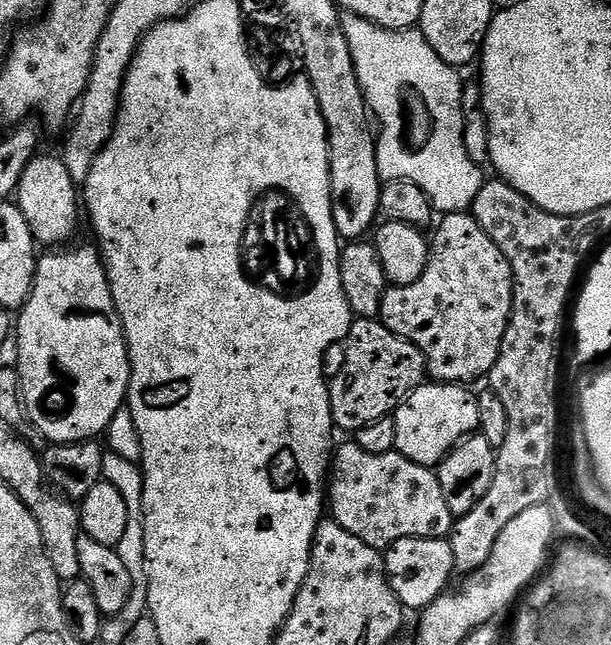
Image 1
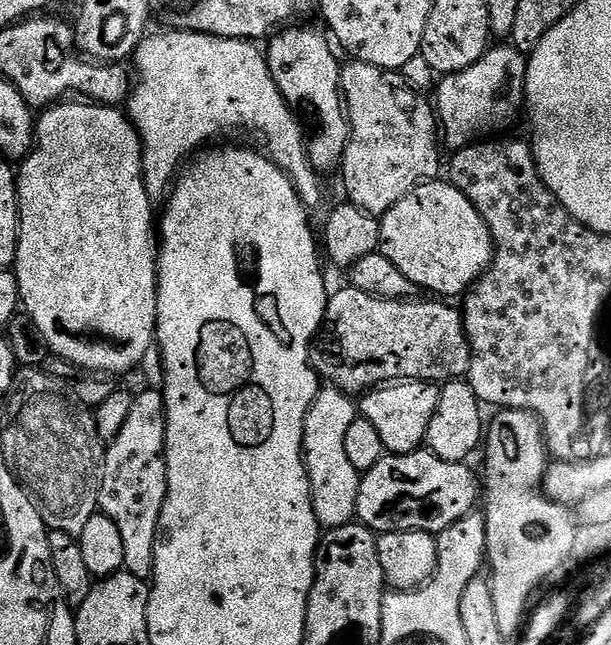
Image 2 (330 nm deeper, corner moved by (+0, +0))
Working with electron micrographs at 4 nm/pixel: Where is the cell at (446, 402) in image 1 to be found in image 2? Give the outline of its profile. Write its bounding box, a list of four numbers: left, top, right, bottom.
[358,380,440,454]

